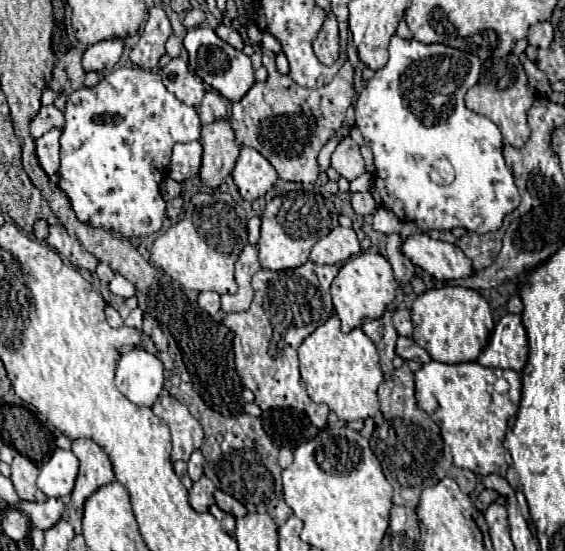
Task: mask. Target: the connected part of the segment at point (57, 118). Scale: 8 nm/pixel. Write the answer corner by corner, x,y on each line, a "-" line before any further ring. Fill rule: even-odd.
43,106
39,110
39,114
33,118
31,124
31,136
33,138
41,138
45,132
53,130
53,128
63,128
65,126
65,114
57,108
57,106

